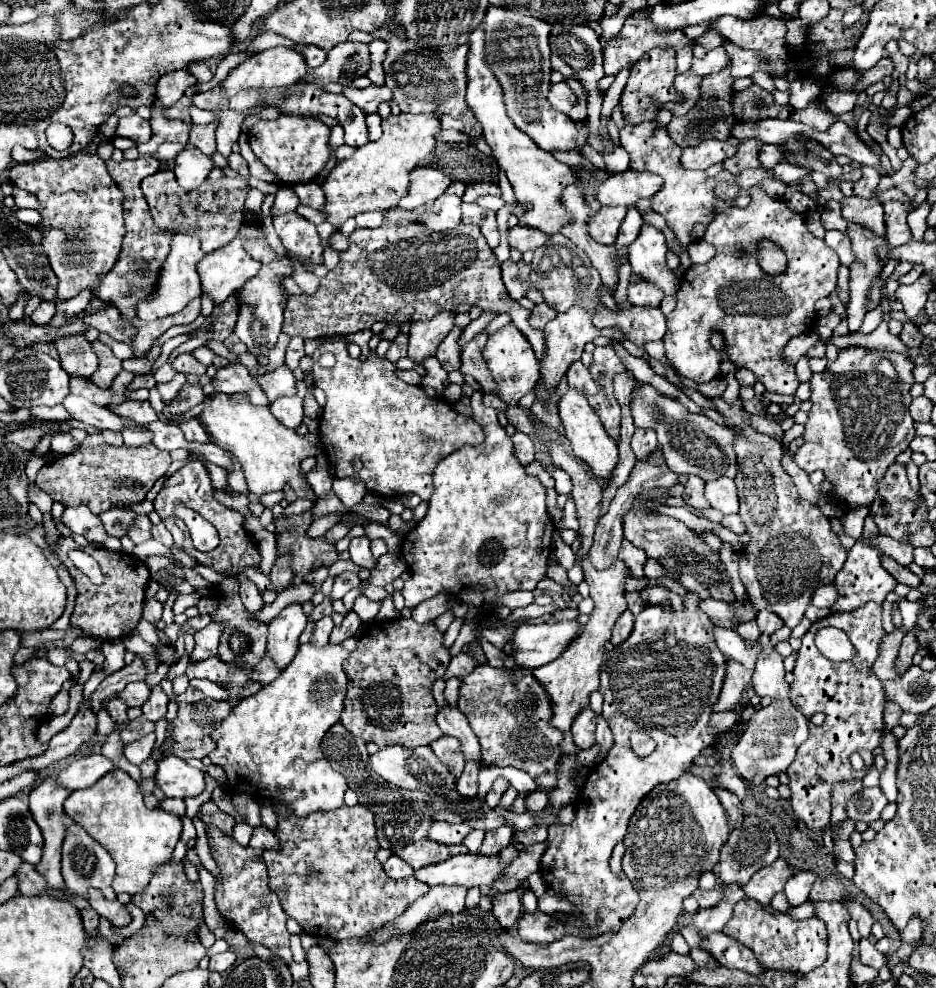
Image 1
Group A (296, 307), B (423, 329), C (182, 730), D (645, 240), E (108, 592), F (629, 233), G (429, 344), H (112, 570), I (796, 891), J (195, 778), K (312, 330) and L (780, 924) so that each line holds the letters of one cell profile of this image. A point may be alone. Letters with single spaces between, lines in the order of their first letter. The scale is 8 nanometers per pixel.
A K
B G
C
D
E H
F
I
J
L

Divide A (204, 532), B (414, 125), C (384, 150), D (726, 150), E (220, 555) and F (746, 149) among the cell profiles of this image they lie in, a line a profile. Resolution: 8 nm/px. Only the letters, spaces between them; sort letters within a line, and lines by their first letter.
A
B C
D
E
F

